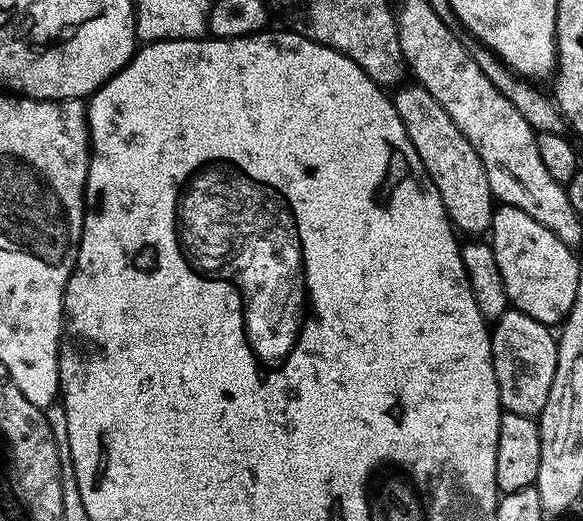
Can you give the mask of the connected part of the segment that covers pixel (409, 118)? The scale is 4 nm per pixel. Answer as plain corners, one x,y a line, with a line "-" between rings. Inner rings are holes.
402,84
392,94
391,100
407,131
407,139
411,139
427,175
439,191
439,199
443,199
443,207
454,230
461,235
488,234
493,223
495,198
487,183
487,171
475,147
467,143
463,131
451,123
451,115
447,115
447,111
435,103
435,99
422,85

